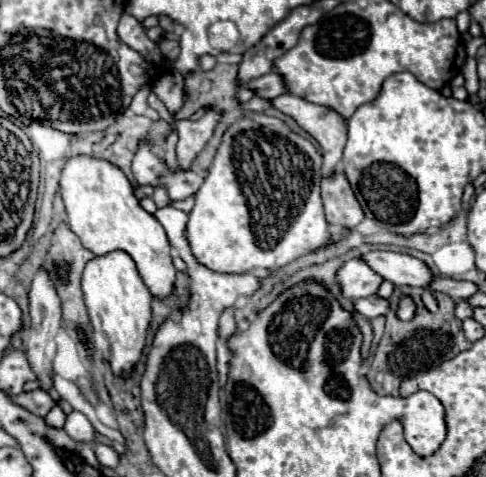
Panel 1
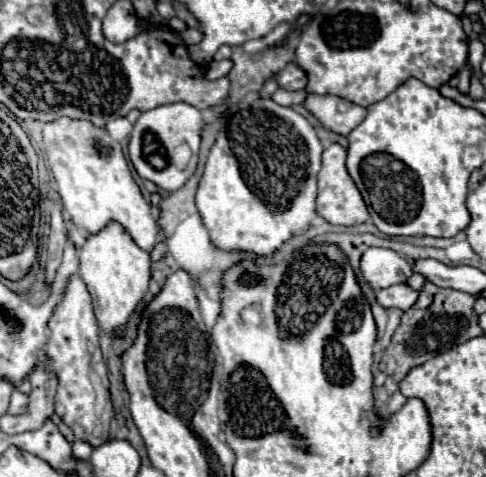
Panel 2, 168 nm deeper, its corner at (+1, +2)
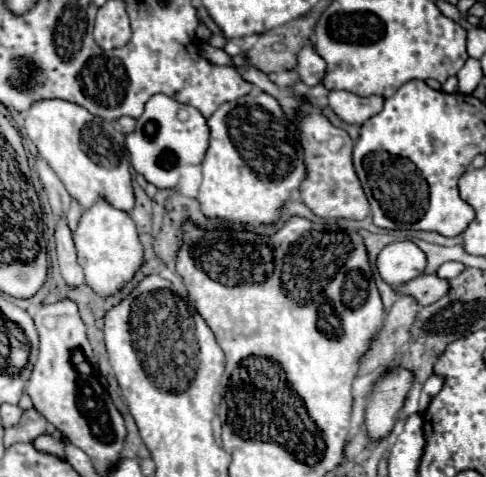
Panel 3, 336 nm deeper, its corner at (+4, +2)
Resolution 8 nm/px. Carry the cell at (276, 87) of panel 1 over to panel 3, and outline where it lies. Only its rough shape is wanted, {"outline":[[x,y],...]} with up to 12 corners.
{"outline":[[312,44],[298,54],[296,70],[306,86],[326,74],[326,62]]}

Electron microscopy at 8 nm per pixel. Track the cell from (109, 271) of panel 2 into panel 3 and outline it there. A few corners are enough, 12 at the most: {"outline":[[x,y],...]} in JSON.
{"outline":[[100,198],[74,230],[86,284],[120,292],[142,264],[132,218]]}

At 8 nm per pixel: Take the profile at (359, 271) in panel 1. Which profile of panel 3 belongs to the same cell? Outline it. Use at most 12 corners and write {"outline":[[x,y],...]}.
{"outline":[[410,240],[388,244],[378,272],[388,284],[412,280],[426,254]]}

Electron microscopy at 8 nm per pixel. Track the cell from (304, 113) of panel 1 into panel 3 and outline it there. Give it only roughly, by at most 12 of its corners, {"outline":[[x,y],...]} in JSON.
{"outline":[[330,92],[330,108],[348,124],[364,124],[384,106],[382,96]]}

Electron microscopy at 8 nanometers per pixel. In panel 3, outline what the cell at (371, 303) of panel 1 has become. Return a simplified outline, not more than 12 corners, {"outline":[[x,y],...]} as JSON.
{"outline":[[438,274],[410,280],[406,294],[422,306],[434,304],[450,290]]}

